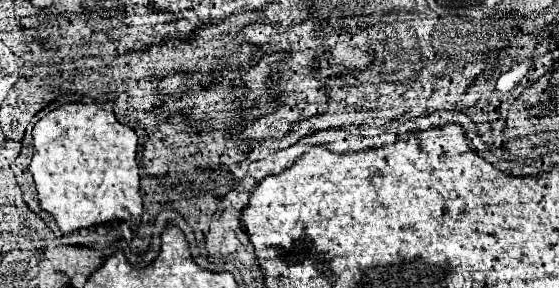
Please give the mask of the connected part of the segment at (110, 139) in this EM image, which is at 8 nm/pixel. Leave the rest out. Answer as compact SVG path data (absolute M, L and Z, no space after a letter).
M69 102L57 106L33 126L33 158L29 172L35 180L41 208L57 220L61 232L75 232L113 220L123 220L131 228L137 228L143 214L143 202L139 194L139 172L135 156L137 134L133 128L117 122L113 108L101 108L101 102Z

